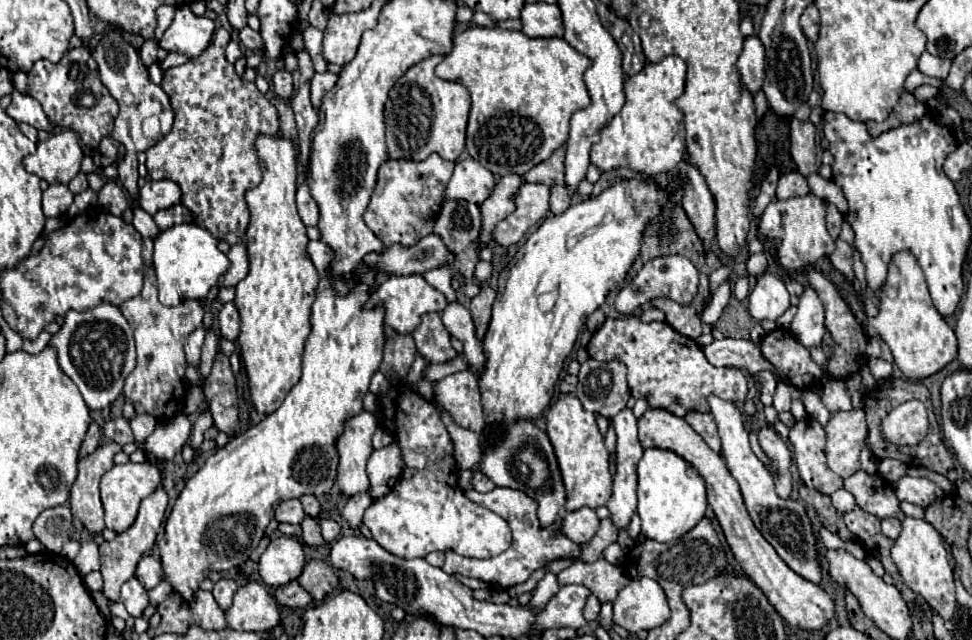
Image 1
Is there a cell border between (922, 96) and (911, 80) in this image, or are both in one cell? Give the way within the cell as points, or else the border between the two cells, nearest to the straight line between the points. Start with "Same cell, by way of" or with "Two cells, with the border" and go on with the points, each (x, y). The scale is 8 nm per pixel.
Two cells, with the border (913, 94), (914, 91), (922, 85), (932, 85), (938, 88)

